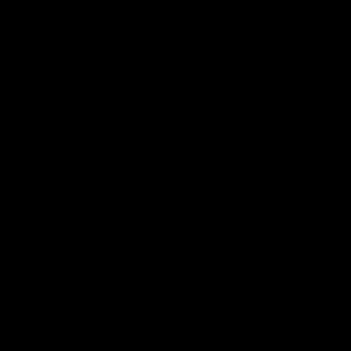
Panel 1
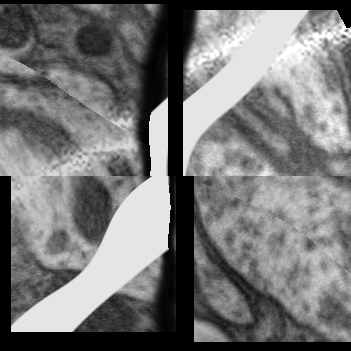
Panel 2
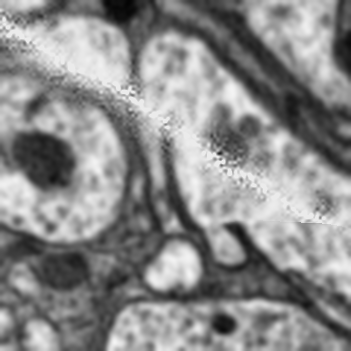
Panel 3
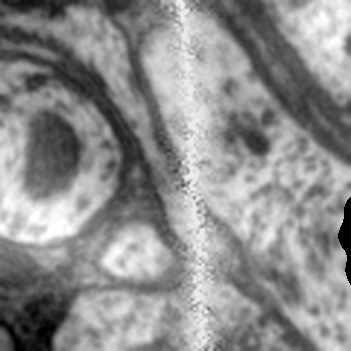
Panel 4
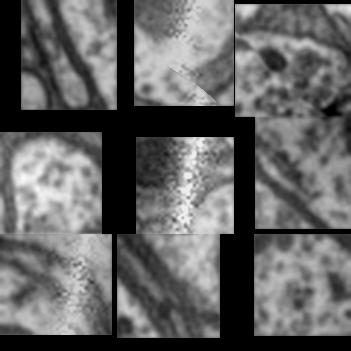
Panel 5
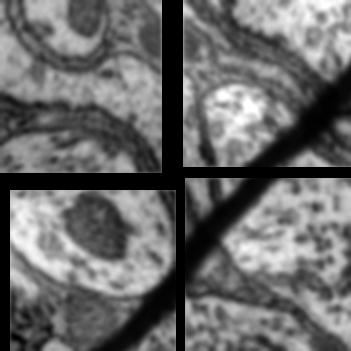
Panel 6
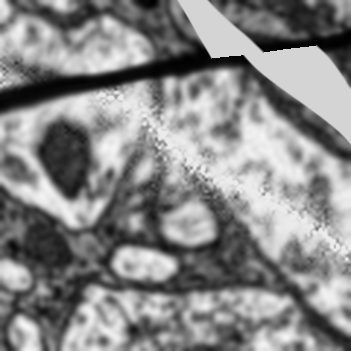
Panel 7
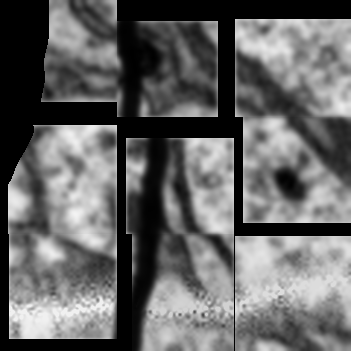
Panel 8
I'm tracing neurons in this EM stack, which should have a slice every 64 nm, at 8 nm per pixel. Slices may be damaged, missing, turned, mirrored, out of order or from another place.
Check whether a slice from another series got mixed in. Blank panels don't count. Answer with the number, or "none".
none

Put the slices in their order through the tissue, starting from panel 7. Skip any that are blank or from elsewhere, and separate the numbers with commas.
7, 2, 6, 8, 4, 3, 5

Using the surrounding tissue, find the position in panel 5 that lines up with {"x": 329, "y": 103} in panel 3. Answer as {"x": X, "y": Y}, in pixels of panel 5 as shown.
{"x": 201, "y": 310}

